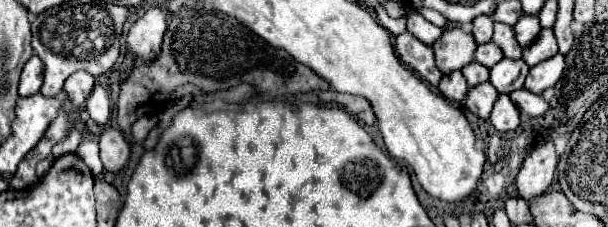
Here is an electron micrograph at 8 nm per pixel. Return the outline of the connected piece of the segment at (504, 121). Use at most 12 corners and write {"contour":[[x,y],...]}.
{"contour":[[499,94],[489,120],[499,132],[519,126],[519,112]]}

